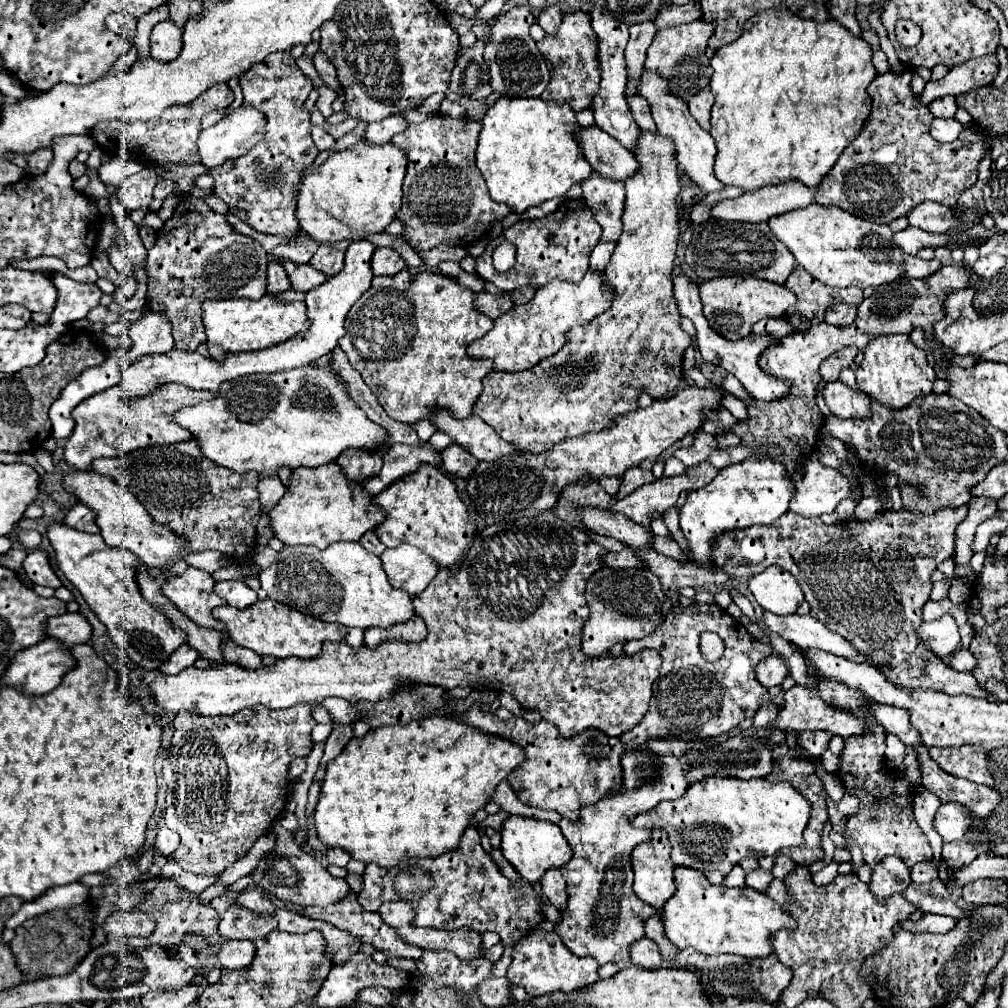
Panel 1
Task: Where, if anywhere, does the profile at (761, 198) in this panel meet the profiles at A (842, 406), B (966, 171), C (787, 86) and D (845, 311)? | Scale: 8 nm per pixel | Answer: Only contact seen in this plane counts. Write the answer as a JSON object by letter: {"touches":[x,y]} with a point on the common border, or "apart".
{"A":"apart","B":{"touches":[814,194]},"C":{"touches":[783,183]},"D":"apart"}

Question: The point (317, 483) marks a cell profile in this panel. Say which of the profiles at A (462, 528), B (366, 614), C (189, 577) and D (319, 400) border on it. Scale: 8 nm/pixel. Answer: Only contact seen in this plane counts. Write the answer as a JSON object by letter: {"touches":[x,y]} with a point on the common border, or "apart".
{"A":{"touches":[381,508]},"B":{"touches":[318,547]},"C":"apart","D":{"touches":[313,467]}}

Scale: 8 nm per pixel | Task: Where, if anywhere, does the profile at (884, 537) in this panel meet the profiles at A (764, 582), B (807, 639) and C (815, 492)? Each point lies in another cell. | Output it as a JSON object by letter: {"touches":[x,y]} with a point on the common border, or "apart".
{"A":{"touches":[786,571]},"B":{"touches":[842,637]},"C":{"touches":[803,515]}}

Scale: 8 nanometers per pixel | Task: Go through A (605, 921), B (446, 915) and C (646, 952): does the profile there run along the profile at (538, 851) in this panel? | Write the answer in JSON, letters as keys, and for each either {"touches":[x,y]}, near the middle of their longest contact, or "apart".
{"A":{"touches":[569,844]},"B":{"touches":[526,879]},"C":"apart"}

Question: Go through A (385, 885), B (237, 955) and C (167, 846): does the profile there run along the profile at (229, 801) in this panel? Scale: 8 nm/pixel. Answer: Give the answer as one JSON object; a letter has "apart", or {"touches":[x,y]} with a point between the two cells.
{"A":"apart","B":"apart","C":{"touches":[178,835]}}

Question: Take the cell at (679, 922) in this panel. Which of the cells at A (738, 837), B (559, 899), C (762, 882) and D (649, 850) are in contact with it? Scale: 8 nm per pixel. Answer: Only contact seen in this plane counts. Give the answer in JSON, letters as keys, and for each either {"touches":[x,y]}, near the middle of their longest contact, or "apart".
{"A":{"touches":[690,867]},"B":"apart","C":{"touches":[755,889]},"D":{"touches":[674,892]}}

